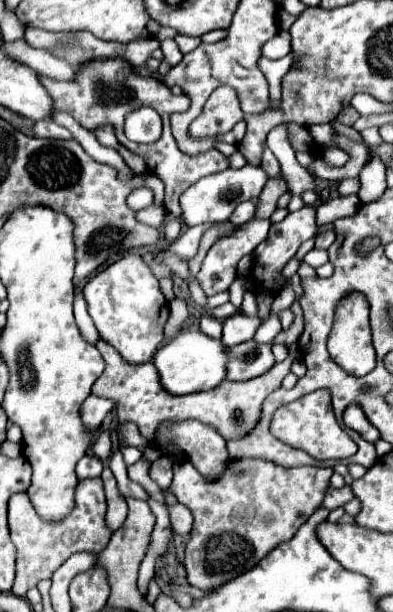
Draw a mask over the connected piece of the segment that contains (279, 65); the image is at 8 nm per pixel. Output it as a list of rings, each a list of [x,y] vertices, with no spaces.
[[[294,53],[286,55],[282,59],[276,59],[276,61],[270,61],[266,57],[260,59],[260,69],[270,83],[272,101],[276,101],[276,103],[280,103],[280,95],[282,95],[282,77],[290,71],[292,63],[294,63]]]

